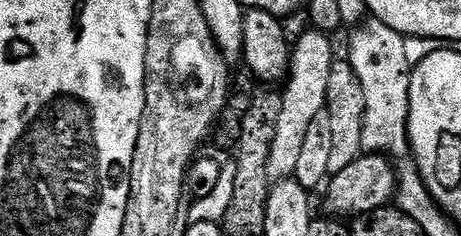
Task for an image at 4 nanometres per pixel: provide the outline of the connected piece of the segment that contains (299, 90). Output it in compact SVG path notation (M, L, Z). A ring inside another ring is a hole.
M307 32L297 41L295 38L292 49L290 76L286 81L288 90L283 90L282 115L278 115L278 135L274 135L274 147L270 147L268 175L272 179L288 179L295 174L302 143L306 140L306 131L310 123L314 123L314 115L325 112L328 104L326 91L330 79L330 67L334 60L333 38L326 33Z

